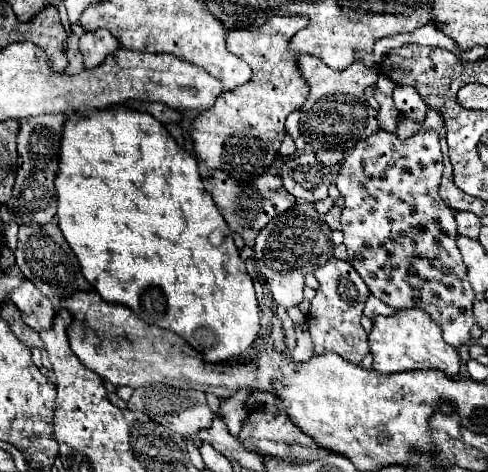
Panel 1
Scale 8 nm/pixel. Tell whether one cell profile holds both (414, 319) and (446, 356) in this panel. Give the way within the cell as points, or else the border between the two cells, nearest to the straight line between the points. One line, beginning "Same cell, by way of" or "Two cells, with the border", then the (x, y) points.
Same cell, by way of (424, 341)

